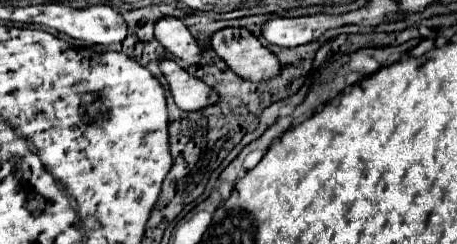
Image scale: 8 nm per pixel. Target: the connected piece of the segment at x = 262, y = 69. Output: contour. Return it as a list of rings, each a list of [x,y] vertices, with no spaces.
[[[225,27],[209,37],[213,51],[243,79],[265,81],[279,73],[277,57],[247,29]]]

